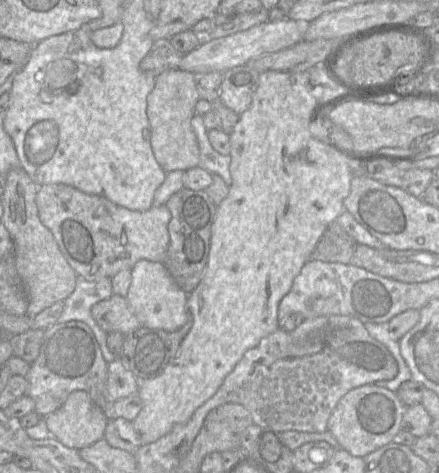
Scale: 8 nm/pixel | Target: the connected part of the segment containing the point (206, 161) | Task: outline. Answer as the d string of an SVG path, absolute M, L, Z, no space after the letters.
M195 115L191 120L191 125L199 145L200 161L198 166L209 171L212 175L219 175L230 186L232 183L230 155L221 155L211 146L208 139L208 131L201 115Z

